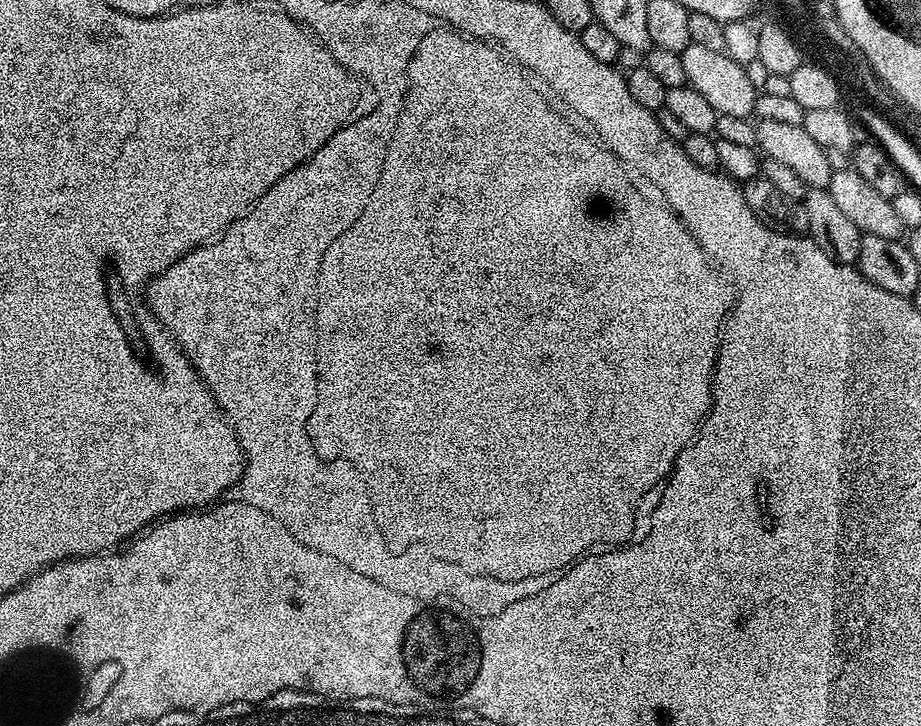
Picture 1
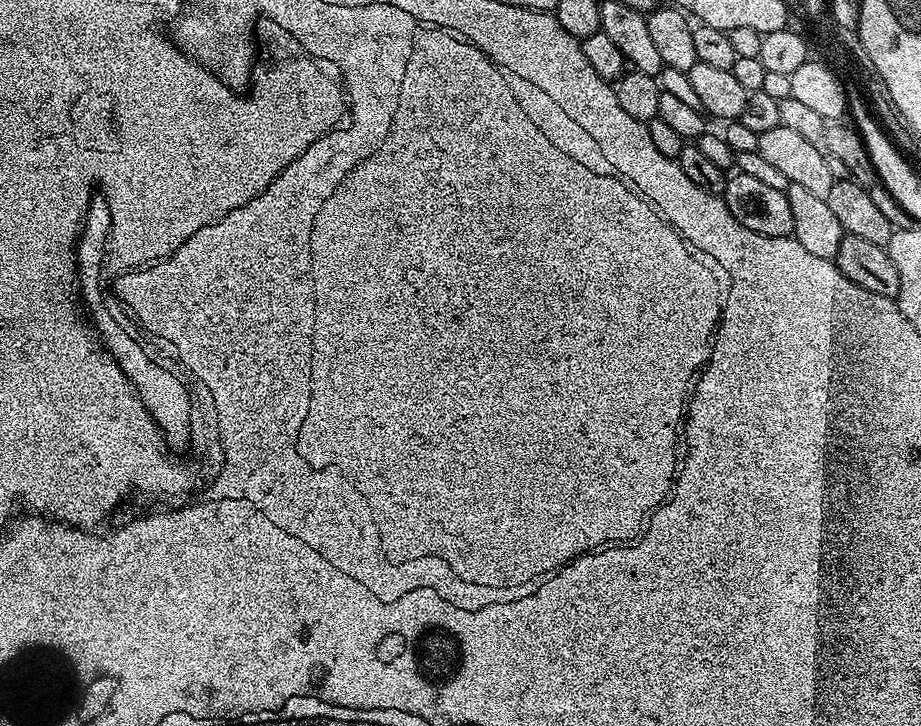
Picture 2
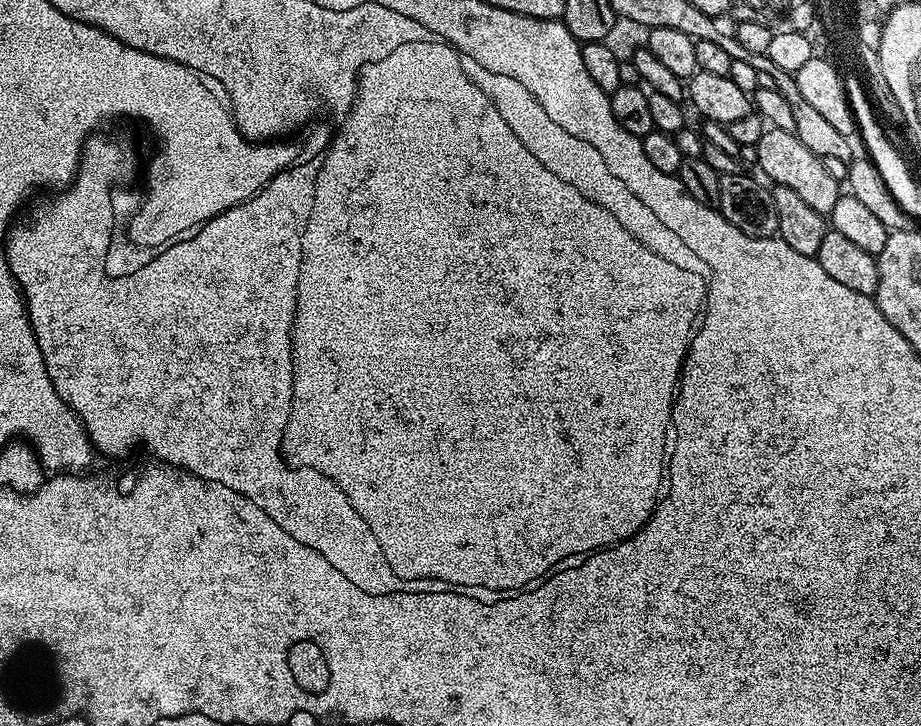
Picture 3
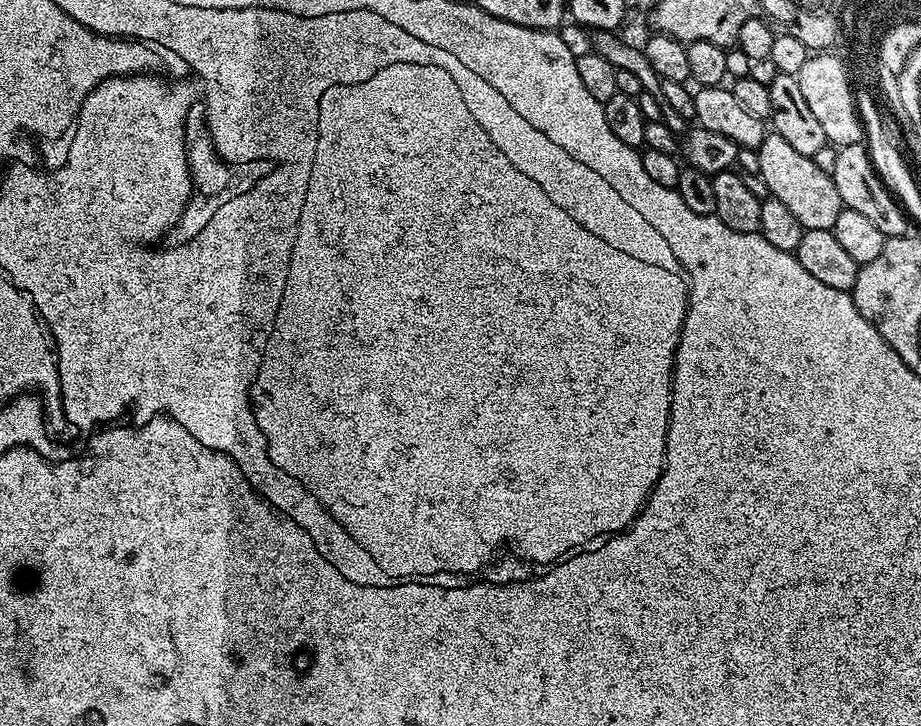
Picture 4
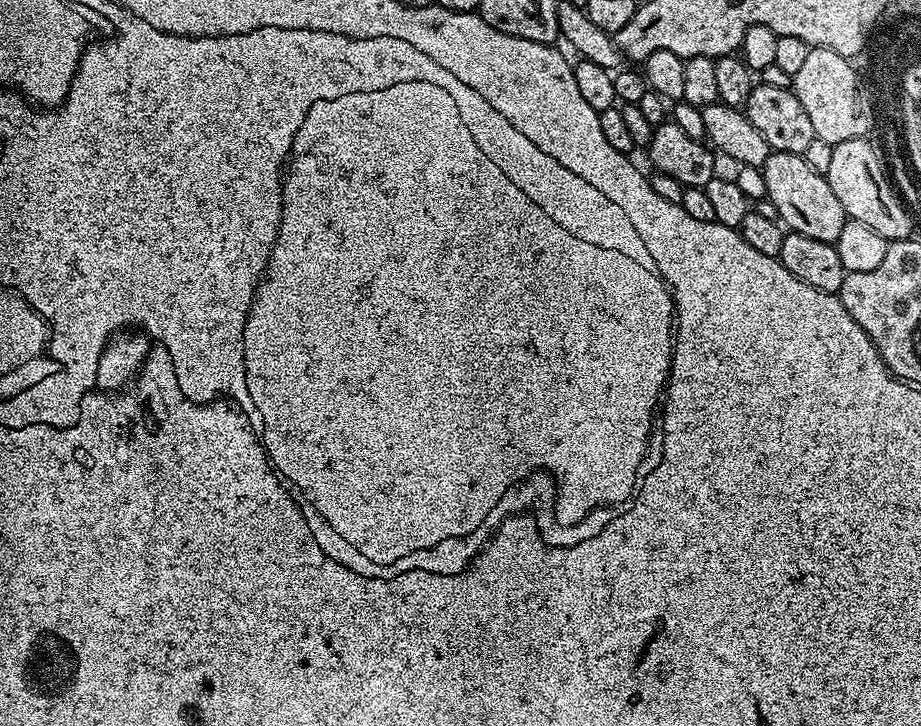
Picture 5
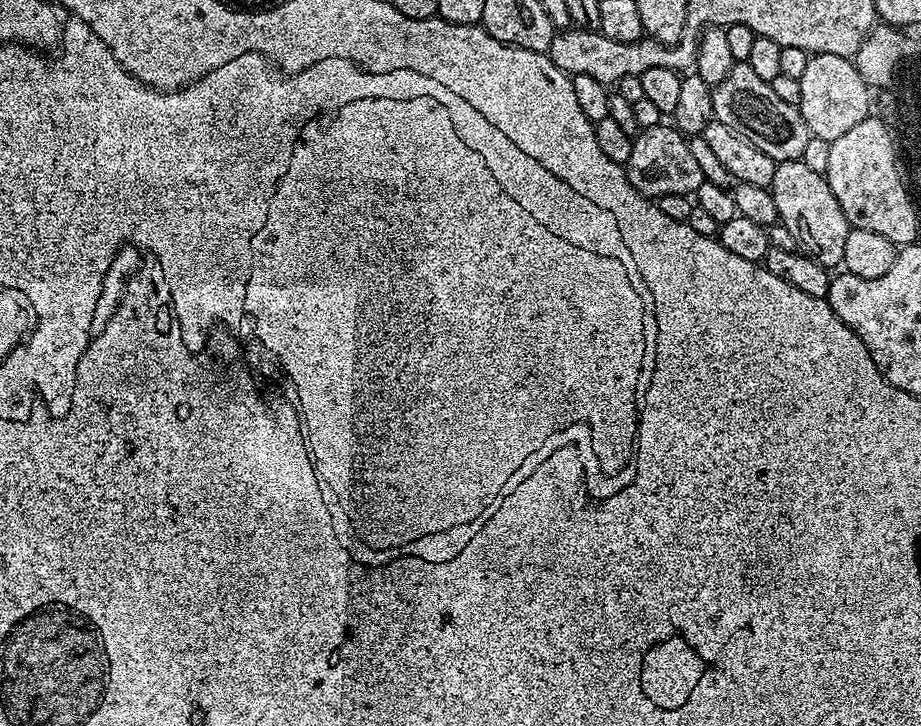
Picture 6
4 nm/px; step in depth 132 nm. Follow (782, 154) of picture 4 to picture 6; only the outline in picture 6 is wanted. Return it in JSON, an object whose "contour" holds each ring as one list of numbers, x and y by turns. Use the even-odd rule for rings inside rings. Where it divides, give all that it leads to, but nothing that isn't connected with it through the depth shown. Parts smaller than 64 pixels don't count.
{"contour":[[803,159,777,163,770,189,774,206,778,206,779,223,796,239,797,245,822,267,835,269,843,261,846,250,846,234,850,225,838,198,830,190,827,179,821,173,810,170]]}

